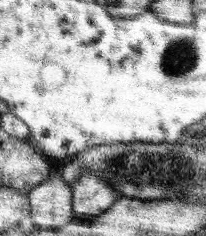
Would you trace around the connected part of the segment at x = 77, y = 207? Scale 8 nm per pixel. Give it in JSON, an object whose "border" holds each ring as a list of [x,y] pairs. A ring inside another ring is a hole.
{"border":[[[87,167],[71,185],[73,215],[78,219],[92,219],[106,211],[118,198],[122,197],[104,179],[100,179]]]}

